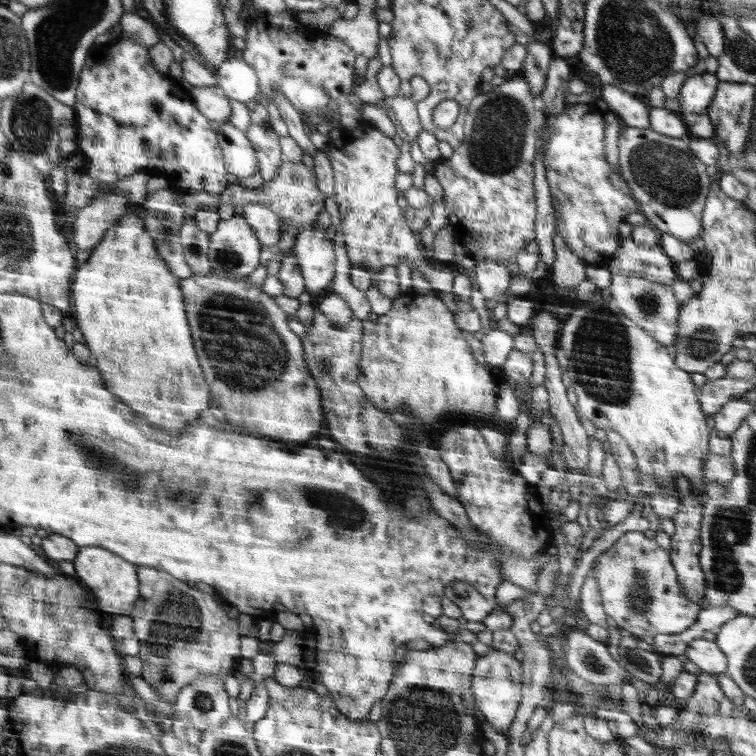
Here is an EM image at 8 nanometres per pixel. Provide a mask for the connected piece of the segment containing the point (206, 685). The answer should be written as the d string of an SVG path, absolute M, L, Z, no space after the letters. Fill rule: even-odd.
M205 676L192 681L189 685L182 688L177 694L175 707L173 710L172 727L174 736L178 740L184 740L188 744L198 744L201 739L201 732L204 729L217 729L224 725L224 720L230 718L230 708L228 708L228 694L224 690L224 682L216 676Z

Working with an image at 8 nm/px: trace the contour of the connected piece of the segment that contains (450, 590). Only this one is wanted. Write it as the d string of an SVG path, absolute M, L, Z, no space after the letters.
M452 581L446 585L444 596L455 602L462 611L464 618L472 622L481 622L488 614L496 610L495 597L482 596L466 581Z

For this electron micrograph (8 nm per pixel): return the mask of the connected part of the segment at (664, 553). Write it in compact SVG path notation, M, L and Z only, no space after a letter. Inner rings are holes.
M628 532L620 536L618 540L603 552L591 566L594 578L597 580L603 599L603 609L606 612L609 622L618 628L623 628L637 638L643 636L655 637L657 634L678 634L690 628L697 621L700 605L692 602L681 592L681 586L677 581L676 567L672 563L669 551L662 549L654 537L649 538L640 532ZM640 595L645 596L643 606L635 608L633 600Z

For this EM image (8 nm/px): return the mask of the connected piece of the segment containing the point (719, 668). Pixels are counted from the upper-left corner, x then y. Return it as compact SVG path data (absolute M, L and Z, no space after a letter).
M699 638L693 640L686 649L685 655L702 672L714 674L726 673L727 658L714 641Z

